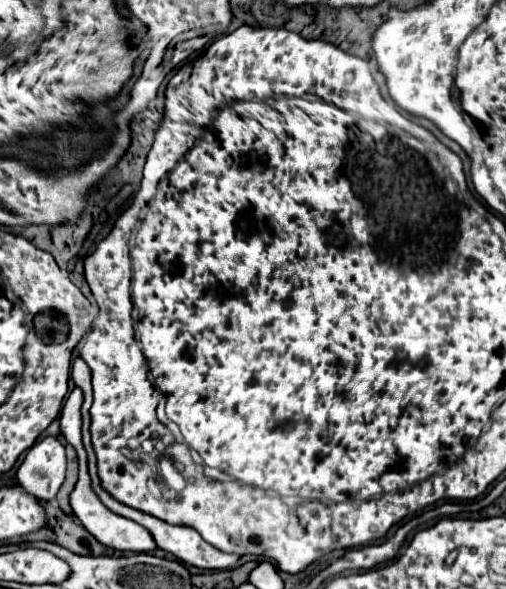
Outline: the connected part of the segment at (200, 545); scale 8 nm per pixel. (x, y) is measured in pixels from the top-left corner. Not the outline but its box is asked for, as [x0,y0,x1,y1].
[89,468,239,570]

